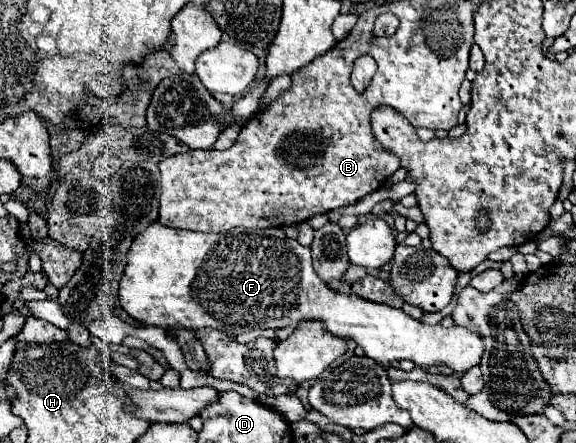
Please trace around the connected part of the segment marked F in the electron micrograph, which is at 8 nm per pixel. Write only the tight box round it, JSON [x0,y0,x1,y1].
[120,222,484,372]

